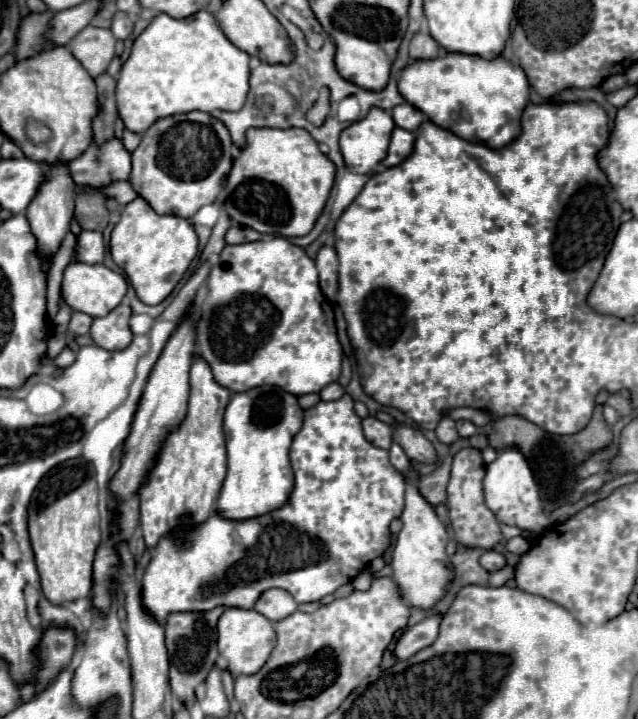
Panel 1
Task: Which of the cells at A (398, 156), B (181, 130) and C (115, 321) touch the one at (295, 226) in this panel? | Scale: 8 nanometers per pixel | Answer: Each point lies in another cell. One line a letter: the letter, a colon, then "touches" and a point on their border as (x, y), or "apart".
A: apart
B: touches (226, 179)
C: apart

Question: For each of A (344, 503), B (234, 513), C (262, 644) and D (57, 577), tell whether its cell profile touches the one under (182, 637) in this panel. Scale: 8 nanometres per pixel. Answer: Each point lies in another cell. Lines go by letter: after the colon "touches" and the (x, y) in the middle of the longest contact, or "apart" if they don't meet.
A: touches (192, 612)
B: apart
C: touches (217, 634)
D: apart

